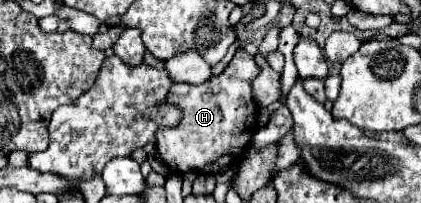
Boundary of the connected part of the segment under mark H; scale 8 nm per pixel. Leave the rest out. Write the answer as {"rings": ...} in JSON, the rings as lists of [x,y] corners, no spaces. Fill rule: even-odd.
{"rings":[[[242,48],[234,54],[226,70],[204,84],[172,84],[168,104],[180,108],[182,118],[174,128],[156,130],[156,150],[160,144],[162,162],[174,172],[196,170],[202,174],[216,174],[222,168],[234,166],[252,142],[256,130],[258,106],[252,96],[252,82],[260,74],[260,66]]]}

